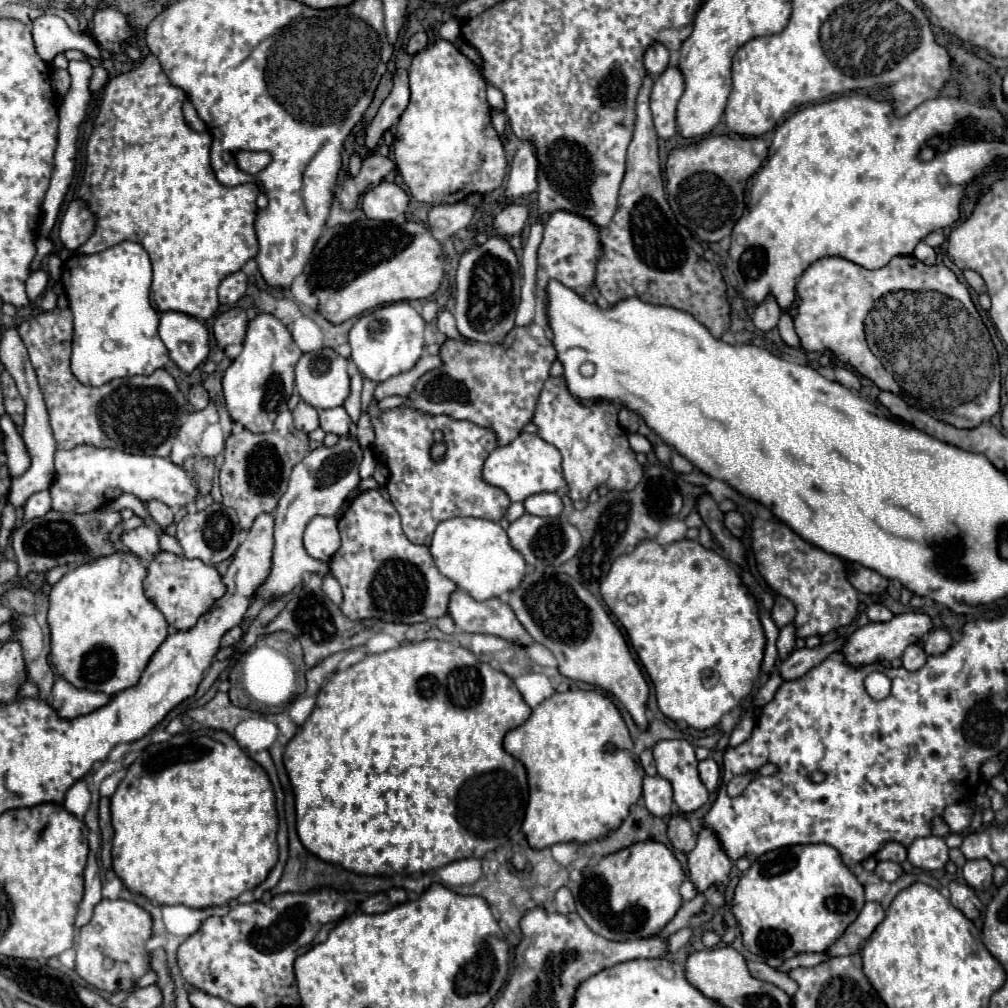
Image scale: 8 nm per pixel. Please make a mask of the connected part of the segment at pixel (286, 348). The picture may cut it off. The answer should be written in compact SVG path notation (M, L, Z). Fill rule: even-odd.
M255 314L247 324L243 352L231 362L223 376L223 394L231 418L251 432L269 432L275 416L287 408L287 400L293 394L293 368L301 354L281 320L273 314Z

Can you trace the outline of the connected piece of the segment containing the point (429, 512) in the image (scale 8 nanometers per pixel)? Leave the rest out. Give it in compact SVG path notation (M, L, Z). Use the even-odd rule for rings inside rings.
M371 402L369 416L375 426L373 454L389 468L387 490L393 506L401 514L403 532L413 544L429 546L437 522L447 518L475 516L497 522L505 516L511 500L503 490L481 480L483 462L489 452L497 448L491 430L479 428L471 422L457 422L449 416L425 416L409 406L379 412L377 402ZM437 428L443 432L443 444L447 446L439 462L431 458L435 444L433 432Z

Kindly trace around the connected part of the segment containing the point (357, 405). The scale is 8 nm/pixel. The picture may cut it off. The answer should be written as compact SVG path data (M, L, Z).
M354 376L350 380L350 395L343 406L349 414L351 421L356 424L361 416L361 391L363 379L361 376Z

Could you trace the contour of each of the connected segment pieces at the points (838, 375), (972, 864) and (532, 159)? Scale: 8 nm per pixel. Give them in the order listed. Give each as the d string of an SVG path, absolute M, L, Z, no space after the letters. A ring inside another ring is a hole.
M835 368L835 380L837 380L839 384L843 384L845 388L853 390L853 392L857 392L857 390L861 388L859 378L857 378L849 368Z
M985 858L967 860L963 866L963 876L971 888L985 890L993 884L993 864Z
M525 140L521 148L515 154L511 172L509 172L509 182L507 190L511 196L527 196L537 190L537 170L539 170L539 160L535 154L533 142Z

